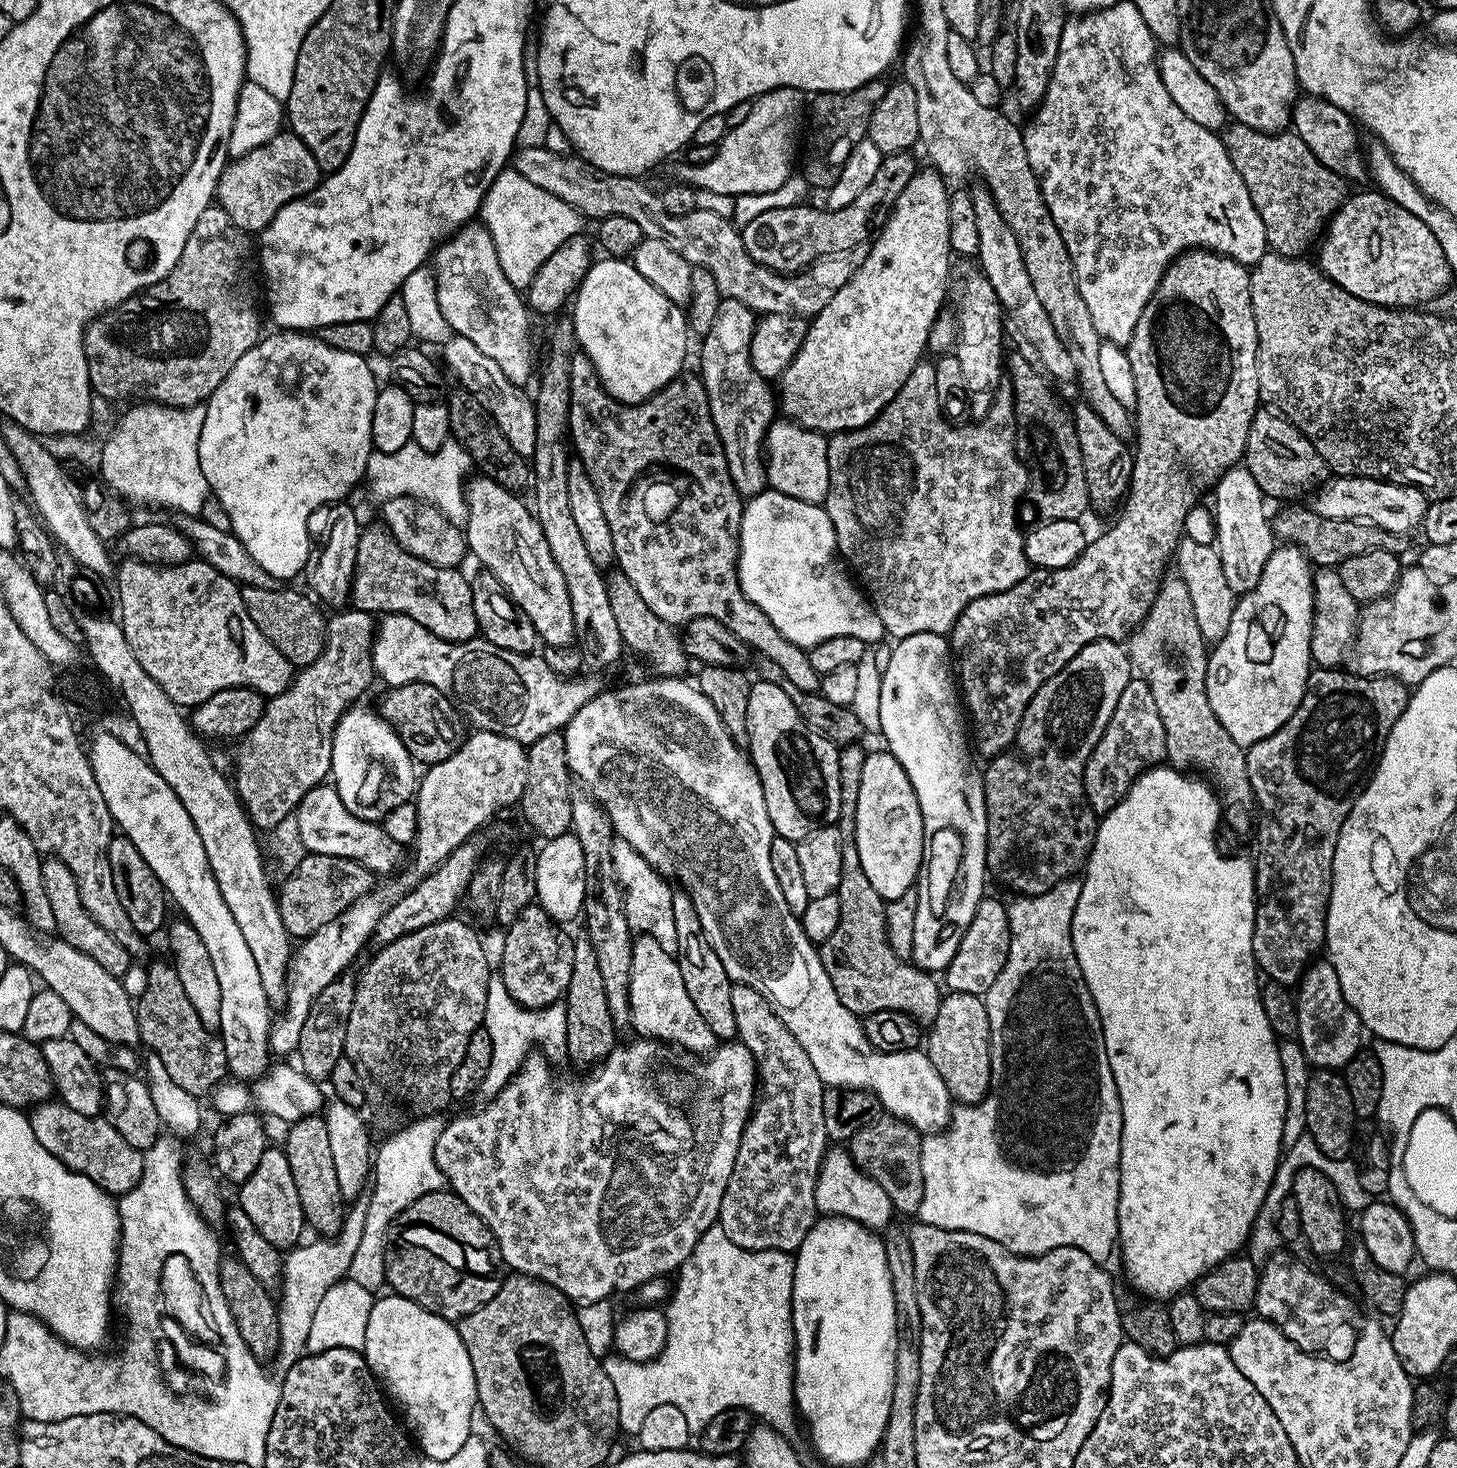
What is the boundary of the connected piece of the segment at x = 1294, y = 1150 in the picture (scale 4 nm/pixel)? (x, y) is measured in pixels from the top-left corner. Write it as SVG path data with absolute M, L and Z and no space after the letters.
M1307 1132L1298 1138L1297 1142L1281 1155L1280 1164L1275 1170L1274 1182L1271 1183L1270 1190L1267 1192L1266 1201L1260 1207L1258 1218L1254 1222L1252 1232L1248 1236L1248 1243L1246 1245L1246 1252L1250 1259L1258 1266L1263 1265L1264 1261L1275 1252L1281 1251L1282 1241L1279 1236L1278 1226L1276 1220L1279 1215L1279 1209L1283 1200L1289 1197L1292 1193L1294 1175L1304 1168L1318 1169L1324 1174L1326 1178L1330 1179L1331 1184L1335 1188L1335 1192L1340 1198L1343 1207L1355 1213L1361 1213L1374 1202L1374 1197L1366 1193L1362 1187L1362 1182L1358 1179L1358 1172L1355 1161L1353 1159L1332 1159L1323 1154L1321 1148L1315 1142L1312 1135Z

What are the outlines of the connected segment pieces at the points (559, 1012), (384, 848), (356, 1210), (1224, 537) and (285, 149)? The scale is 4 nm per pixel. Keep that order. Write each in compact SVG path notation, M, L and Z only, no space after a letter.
M498 978L489 979L486 994L486 1010L482 1025L490 1034L490 1042L494 1042L494 1058L490 1058L490 1070L486 1070L486 1078L482 1082L479 1095L484 1098L497 1096L509 1080L520 1071L520 1065L533 1051L537 1044L545 1048L547 1055L554 1058L568 1047L566 1034L566 1010L563 1003L557 1002L548 1008L523 1008L512 999L506 986Z
M321 786L307 792L294 813L294 827L299 843L305 844L309 853L353 860L369 868L373 874L397 871L396 863L400 860L402 846L390 838L379 823L350 814L350 810L342 806L342 798L338 798L335 787Z
M360 1198L351 1205L350 1215L345 1219L344 1227L340 1229L339 1236L313 1239L313 1244L307 1242L289 1249L282 1260L282 1277L284 1276L284 1289L278 1292L278 1311L281 1325L281 1351L282 1366L288 1367L298 1360L307 1349L310 1338L310 1325L314 1322L314 1310L318 1299L316 1288L316 1264L324 1272L332 1272L333 1281L347 1277L350 1262L354 1262L354 1253L362 1239L362 1230L366 1227L367 1199Z
M1247 466L1229 468L1214 485L1216 491L1216 508L1214 507L1214 527L1216 539L1214 547L1222 558L1222 571L1226 574L1226 582L1230 582L1230 590L1243 594L1254 590L1258 578L1262 578L1262 570L1270 558L1270 554L1278 547L1278 537L1270 523L1270 516L1264 513L1266 497L1264 491L1254 482L1254 474L1250 474Z
M282 130L270 138L270 142L258 146L258 150L250 150L250 154L237 156L224 165L220 181L216 183L214 200L226 210L226 214L230 214L234 226L249 234L259 234L282 206L314 191L321 179L322 173L318 162L314 162L314 154L306 150L291 130Z

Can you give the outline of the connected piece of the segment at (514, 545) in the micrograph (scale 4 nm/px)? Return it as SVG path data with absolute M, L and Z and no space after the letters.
M476 475L467 481L464 490L464 501L468 504L469 553L476 555L484 563L481 565L502 582L508 597L530 618L537 637L547 647L569 647L576 638L570 590L566 590L566 578L562 578L562 570L558 570L558 562L550 554L550 542L546 542L535 511L529 505L527 508L515 491L503 488L488 475Z

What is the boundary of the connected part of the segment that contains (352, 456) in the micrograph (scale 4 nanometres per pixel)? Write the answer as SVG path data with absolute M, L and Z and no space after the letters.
M292 330L287 334L276 334L280 336L268 336L265 335L257 342L253 348L246 350L246 354L242 354L242 358L238 358L238 362L234 362L234 370L230 370L230 374L226 374L226 378L222 378L222 382L218 386L218 390L214 390L214 394L208 397L205 408L205 420L202 422L200 428L200 437L198 438L198 460L201 463L202 474L206 476L206 482L210 489L211 495L218 498L218 502L222 502L222 506L226 510L226 514L230 514L230 522L232 523L232 535L239 538L242 542L242 546L246 546L246 550L254 558L254 562L258 562L258 566L262 566L262 570L266 570L266 574L273 576L278 582L292 582L296 575L303 573L308 567L308 558L313 551L314 543L308 537L308 519L319 510L320 507L331 506L337 502L343 501L348 498L348 495L352 492L352 487L356 483L365 479L368 470L368 459L372 456L374 451L372 447L372 419L374 418L374 402L376 401L376 393L378 391L378 383L376 384L376 376L372 373L372 368L367 363L369 362L365 357L358 354L346 354L346 350L334 350L334 346L329 344L323 344L319 338L312 334L305 334L300 330Z

